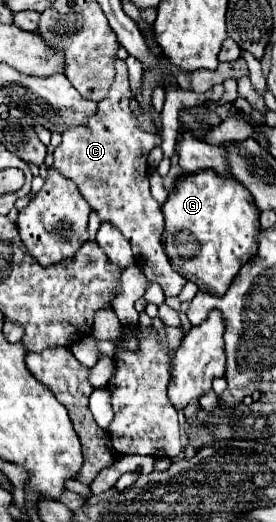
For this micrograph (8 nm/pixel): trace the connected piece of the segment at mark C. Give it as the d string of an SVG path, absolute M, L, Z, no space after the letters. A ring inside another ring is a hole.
M115 59L115 79L103 101L97 103L97 111L89 117L83 127L67 127L63 131L63 141L55 149L55 169L65 177L73 179L85 197L85 201L95 209L101 221L109 221L121 231L121 235L131 243L137 265L143 269L149 281L163 287L165 295L179 295L187 279L179 275L163 249L163 213L161 205L151 197L149 191L149 151L161 145L161 115L153 105L139 105L139 113L131 109L131 89L127 63ZM151 119L157 131L143 131L137 121Z

